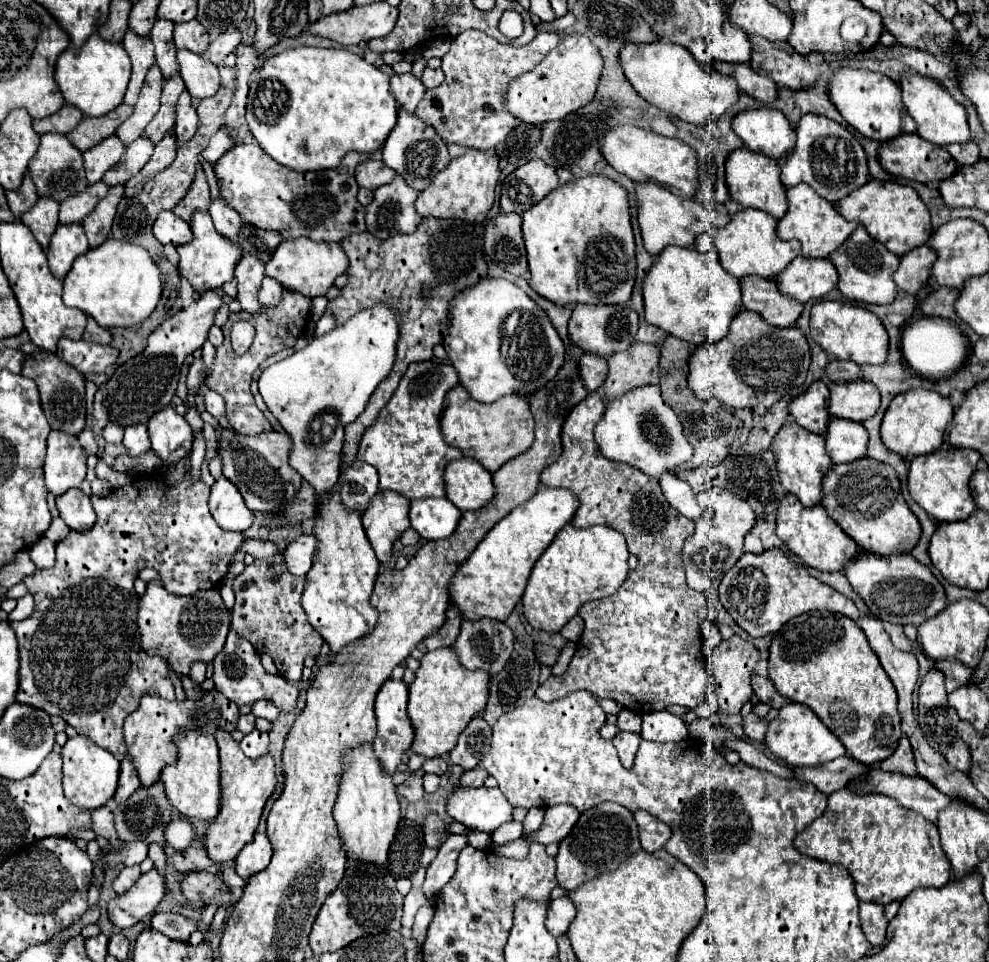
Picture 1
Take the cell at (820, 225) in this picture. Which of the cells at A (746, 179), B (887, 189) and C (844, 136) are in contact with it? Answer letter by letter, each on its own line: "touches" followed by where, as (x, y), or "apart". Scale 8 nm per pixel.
A: touches (787, 205)
B: touches (845, 217)
C: touches (814, 190)

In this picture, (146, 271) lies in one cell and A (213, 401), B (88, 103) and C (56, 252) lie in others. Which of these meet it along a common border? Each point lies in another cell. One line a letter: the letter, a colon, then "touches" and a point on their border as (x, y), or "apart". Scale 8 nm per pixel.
A: apart
B: apart
C: touches (73, 262)

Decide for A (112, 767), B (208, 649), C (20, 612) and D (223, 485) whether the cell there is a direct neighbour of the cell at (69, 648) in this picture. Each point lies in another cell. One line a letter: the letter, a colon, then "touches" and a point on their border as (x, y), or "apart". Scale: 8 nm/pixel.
A: touches (99, 745)
B: touches (141, 644)
C: touches (31, 612)
D: touches (215, 519)

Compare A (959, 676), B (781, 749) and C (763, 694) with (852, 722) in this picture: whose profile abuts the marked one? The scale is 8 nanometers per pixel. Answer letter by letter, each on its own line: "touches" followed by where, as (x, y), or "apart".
A: apart
B: touches (822, 722)
C: touches (777, 690)

